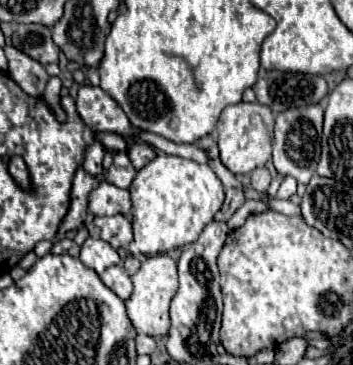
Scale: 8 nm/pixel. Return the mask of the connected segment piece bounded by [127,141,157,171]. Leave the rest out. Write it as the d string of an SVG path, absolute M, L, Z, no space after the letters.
M135 143L129 151L127 151L127 155L129 155L129 159L131 159L131 163L133 163L133 167L139 171L141 167L145 167L151 159L155 159L157 157L157 153L155 153L155 149L149 145L149 143Z

